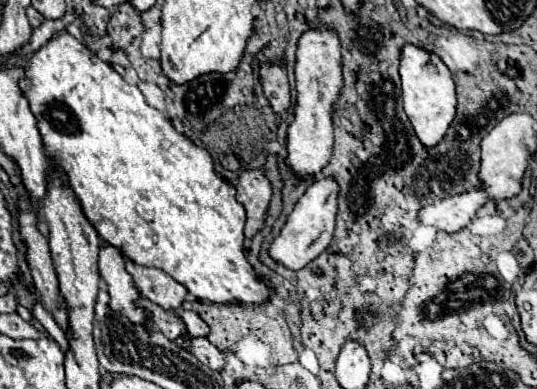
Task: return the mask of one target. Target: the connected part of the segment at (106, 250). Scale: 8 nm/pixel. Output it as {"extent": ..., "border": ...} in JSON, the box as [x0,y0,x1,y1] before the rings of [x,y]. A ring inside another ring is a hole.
{"extent":[99,247,149,327],"border":[[[101,247],[99,251],[99,273],[109,287],[111,307],[123,313],[129,321],[149,327],[147,313],[139,307],[133,307],[133,301],[139,297],[137,287],[133,285],[131,275],[123,267],[123,255],[117,247]]]}

